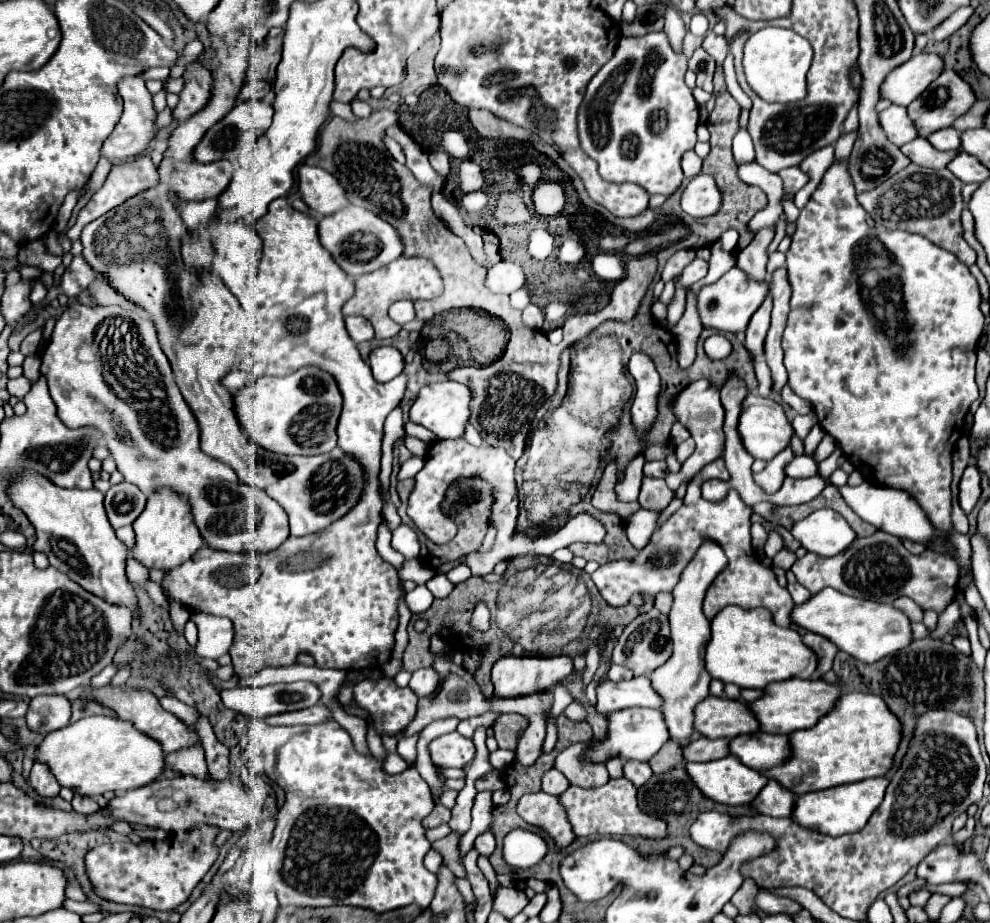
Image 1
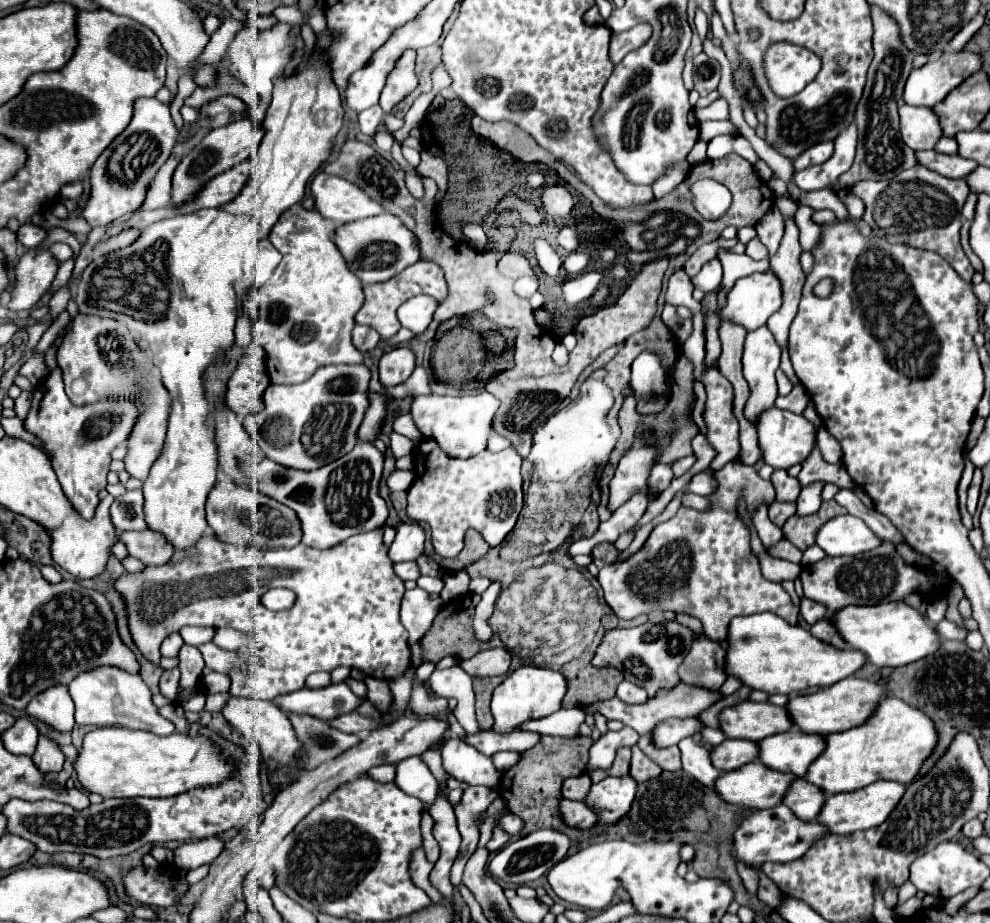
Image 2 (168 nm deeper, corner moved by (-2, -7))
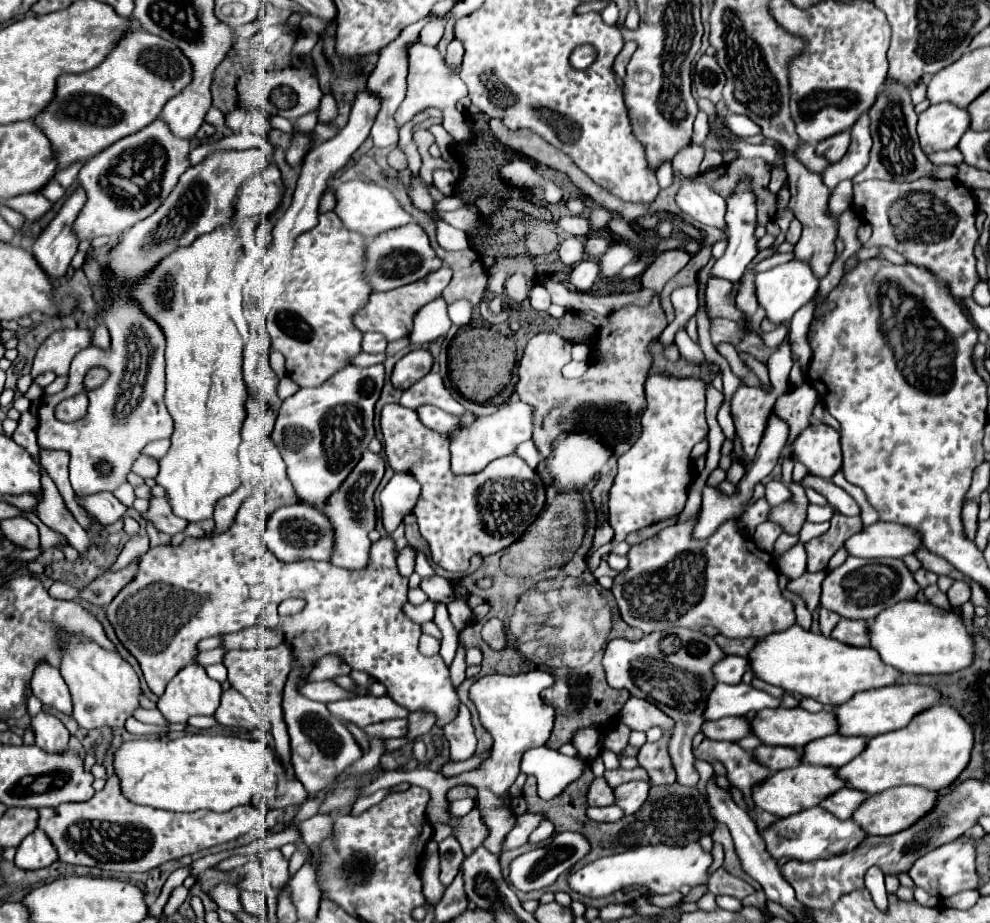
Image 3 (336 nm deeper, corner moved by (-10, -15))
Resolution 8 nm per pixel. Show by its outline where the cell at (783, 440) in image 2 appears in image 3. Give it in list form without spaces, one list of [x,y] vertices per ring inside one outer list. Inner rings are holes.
[[[814,421],[798,435],[790,449],[794,459],[802,461],[812,475],[832,479],[842,469],[840,433],[830,425]]]

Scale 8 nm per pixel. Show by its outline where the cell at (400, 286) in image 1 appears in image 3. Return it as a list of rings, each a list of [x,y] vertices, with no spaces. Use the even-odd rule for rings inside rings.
[[[440,267],[438,271],[430,273],[428,277],[420,279],[420,281],[414,281],[410,285],[404,285],[404,287],[398,287],[398,289],[390,289],[390,291],[384,291],[384,293],[372,293],[370,301],[366,303],[366,307],[362,307],[354,315],[354,325],[362,333],[378,331],[388,341],[396,341],[400,337],[406,337],[410,333],[410,329],[412,329],[412,319],[414,319],[416,311],[420,307],[424,307],[426,303],[430,303],[432,299],[440,297],[444,287],[450,283],[450,279],[452,279],[452,271],[448,267]]]

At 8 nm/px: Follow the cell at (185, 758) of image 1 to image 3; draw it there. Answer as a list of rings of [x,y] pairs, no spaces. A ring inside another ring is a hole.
[[[138,707],[134,711],[134,717],[142,723],[152,723],[152,725],[168,725],[168,721],[162,717],[162,713],[158,709],[142,709]]]

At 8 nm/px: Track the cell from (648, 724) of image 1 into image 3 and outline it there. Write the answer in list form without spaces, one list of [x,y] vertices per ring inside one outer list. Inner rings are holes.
[[[724,717],[718,721],[706,721],[702,731],[716,741],[740,741],[752,733],[752,727],[746,717]]]

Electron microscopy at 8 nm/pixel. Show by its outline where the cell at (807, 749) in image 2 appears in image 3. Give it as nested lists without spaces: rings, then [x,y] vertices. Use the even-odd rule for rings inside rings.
[[[828,735],[816,739],[804,747],[802,761],[814,765],[832,765],[844,767],[850,763],[860,751],[864,751],[868,739],[866,737],[844,737],[844,735]]]

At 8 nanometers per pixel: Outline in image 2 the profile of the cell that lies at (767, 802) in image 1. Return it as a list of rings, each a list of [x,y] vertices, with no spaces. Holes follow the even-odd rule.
[[[796,779],[796,783],[788,787],[788,795],[784,795],[784,805],[792,807],[792,813],[800,815],[800,819],[814,819],[820,813],[824,801],[826,795],[804,779]]]

